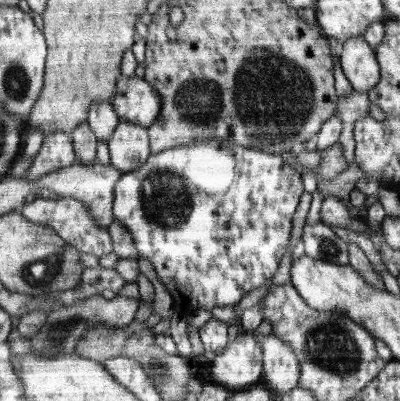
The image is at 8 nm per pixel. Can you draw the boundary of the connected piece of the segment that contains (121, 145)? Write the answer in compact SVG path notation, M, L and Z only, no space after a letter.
M121 119L107 143L111 155L111 166L121 172L141 168L152 154L147 128Z

